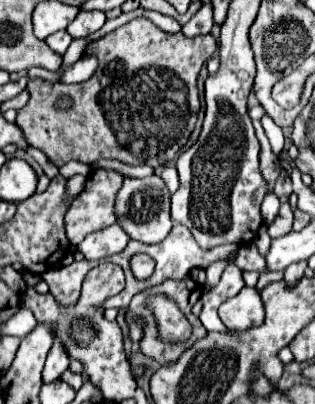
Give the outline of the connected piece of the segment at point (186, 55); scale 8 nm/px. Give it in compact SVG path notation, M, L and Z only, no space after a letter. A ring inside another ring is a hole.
M146 18L130 20L86 48L84 56L98 58L98 70L86 82L50 84L48 80L42 78L30 80L28 82L30 100L24 108L18 110L16 124L24 132L26 142L32 148L42 150L46 158L58 168L68 160L94 164L100 158L114 158L130 166L148 164L152 168L160 168L178 156L178 152L184 148L194 130L196 116L200 110L196 80L202 64L214 56L216 48L218 44L210 34L186 38L182 32L178 34L164 32ZM64 94L74 100L74 106L68 112L60 112L54 108L54 102ZM72 120L84 122L84 126L74 128Z

